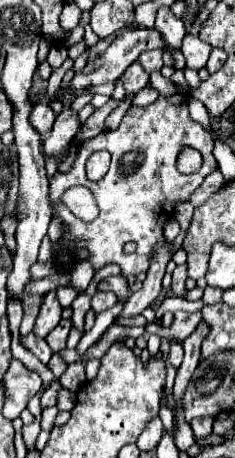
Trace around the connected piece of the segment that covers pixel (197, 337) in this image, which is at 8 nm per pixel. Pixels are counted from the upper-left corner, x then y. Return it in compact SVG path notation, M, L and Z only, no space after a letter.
M200 321L198 327L194 329L194 333L182 341L184 361L176 373L176 383L174 383L174 399L176 399L178 407L182 407L182 393L186 389L186 381L190 381L190 373L194 373L194 369L198 367L200 347L202 347L202 341L204 341L208 331L210 329L206 327L206 321Z

